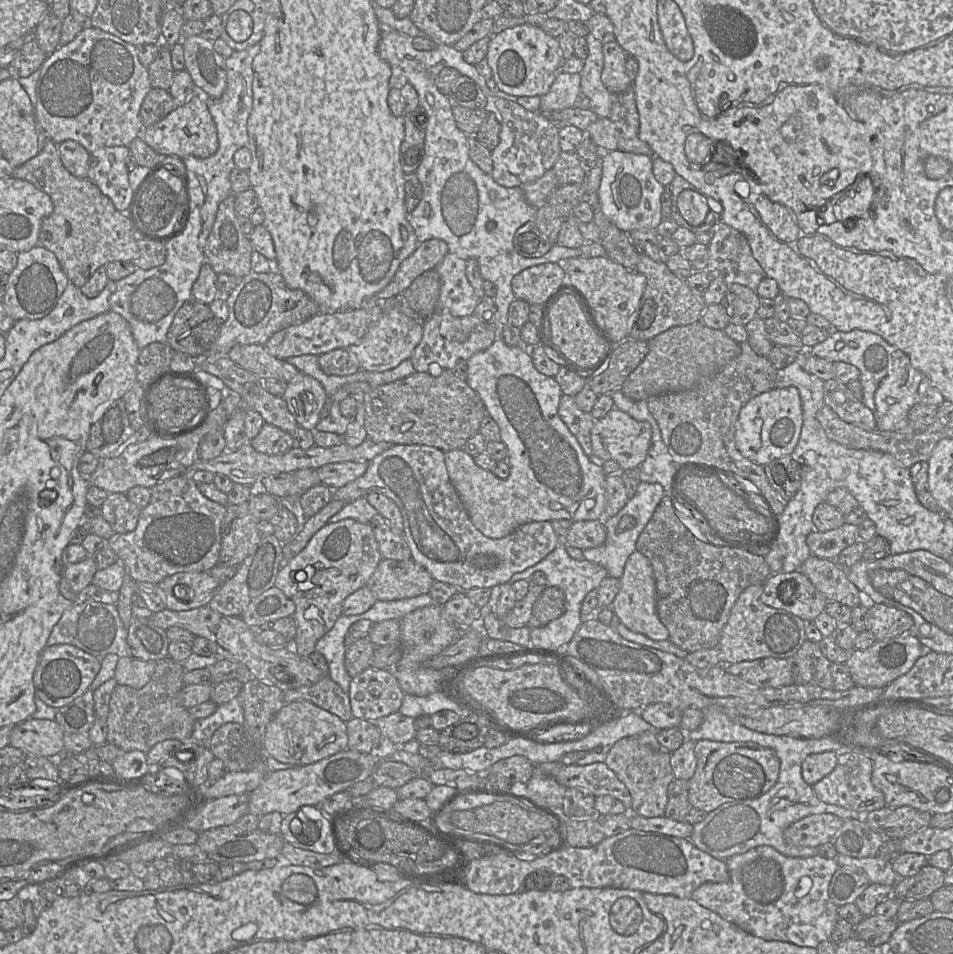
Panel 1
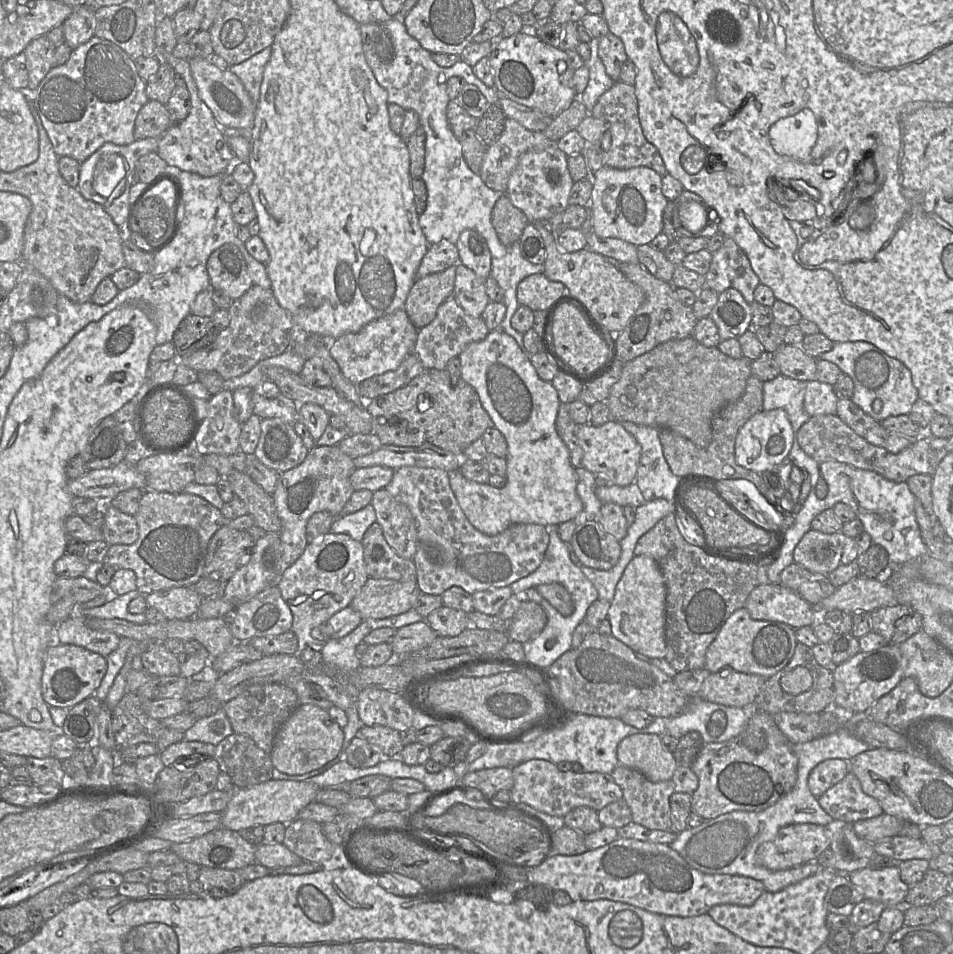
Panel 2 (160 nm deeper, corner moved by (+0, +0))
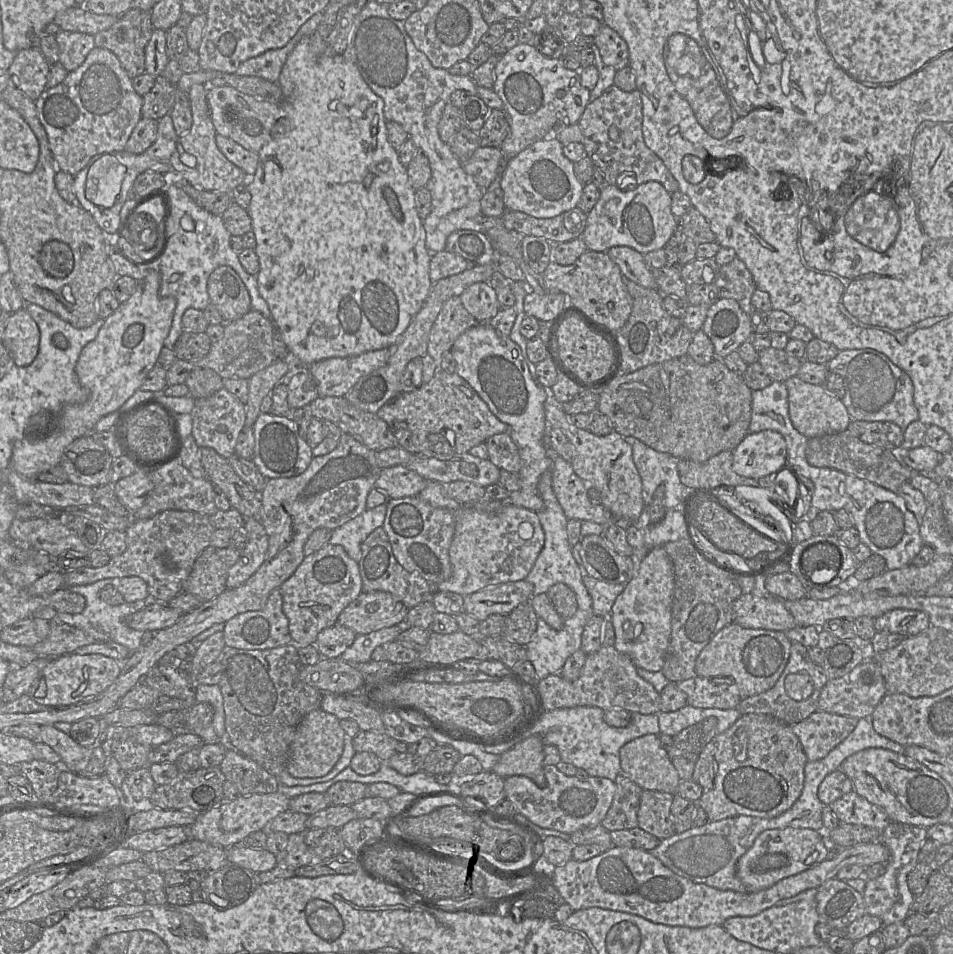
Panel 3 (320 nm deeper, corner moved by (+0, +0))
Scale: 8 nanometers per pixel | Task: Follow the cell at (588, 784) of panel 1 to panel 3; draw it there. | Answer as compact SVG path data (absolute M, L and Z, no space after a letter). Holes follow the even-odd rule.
M546 765L543 770L546 779L544 788L538 787L526 776L510 776L504 779L505 798L512 803L517 813L541 828L554 829L567 835L602 823L616 792L614 781L592 776L568 777L555 765Z

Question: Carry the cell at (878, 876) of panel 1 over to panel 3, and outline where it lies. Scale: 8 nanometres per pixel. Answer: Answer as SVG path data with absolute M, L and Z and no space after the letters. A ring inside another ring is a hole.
M893 821L882 832L881 842L888 847L890 858L883 875L866 881L862 896L865 913L878 917L883 925L904 922L911 913L910 907L915 896L908 888L907 876L918 863L919 851L927 837L927 829L924 827Z

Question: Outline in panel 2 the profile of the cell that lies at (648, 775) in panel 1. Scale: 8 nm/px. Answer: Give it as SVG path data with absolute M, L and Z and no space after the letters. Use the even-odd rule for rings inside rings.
M620 764L610 775L621 788L634 823L651 830L670 830L670 797L675 792L672 780L652 782L642 773Z

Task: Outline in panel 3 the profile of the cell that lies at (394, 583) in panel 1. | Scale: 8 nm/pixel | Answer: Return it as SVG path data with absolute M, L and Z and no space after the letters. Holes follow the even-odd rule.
M364 592L351 602L338 616L337 624L353 630L357 635L388 628L404 621L408 608L387 592Z

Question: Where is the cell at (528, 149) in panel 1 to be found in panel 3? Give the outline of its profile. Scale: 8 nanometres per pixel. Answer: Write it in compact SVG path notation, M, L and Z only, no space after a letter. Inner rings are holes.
M479 147L473 155L463 163L463 168L480 188L486 190L497 176L501 163L500 147Z

